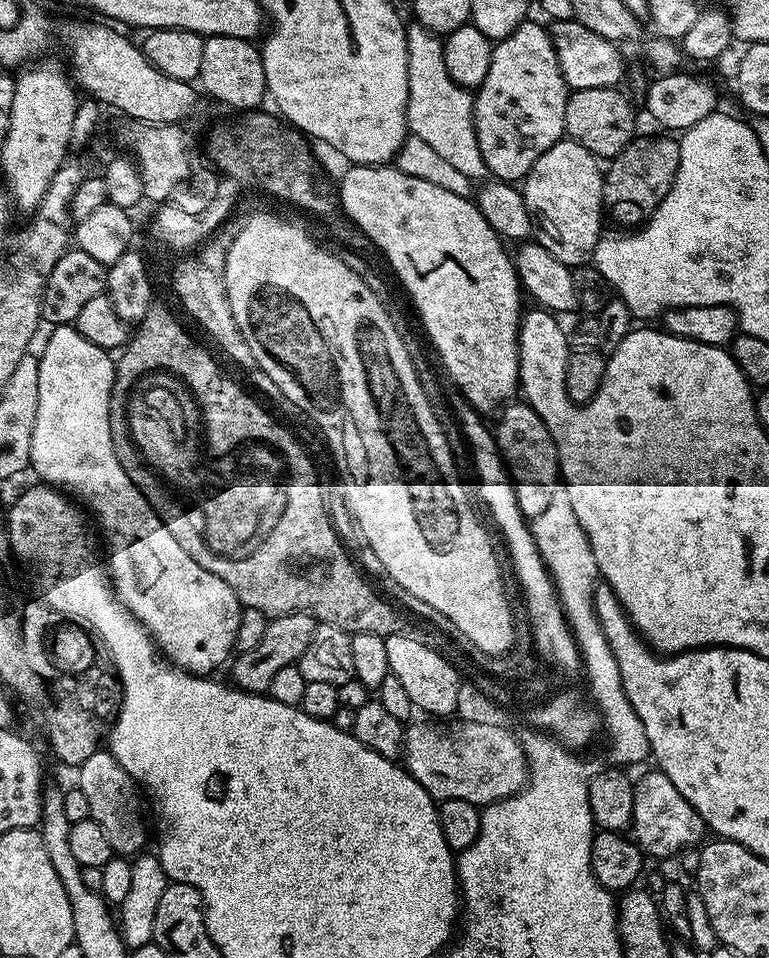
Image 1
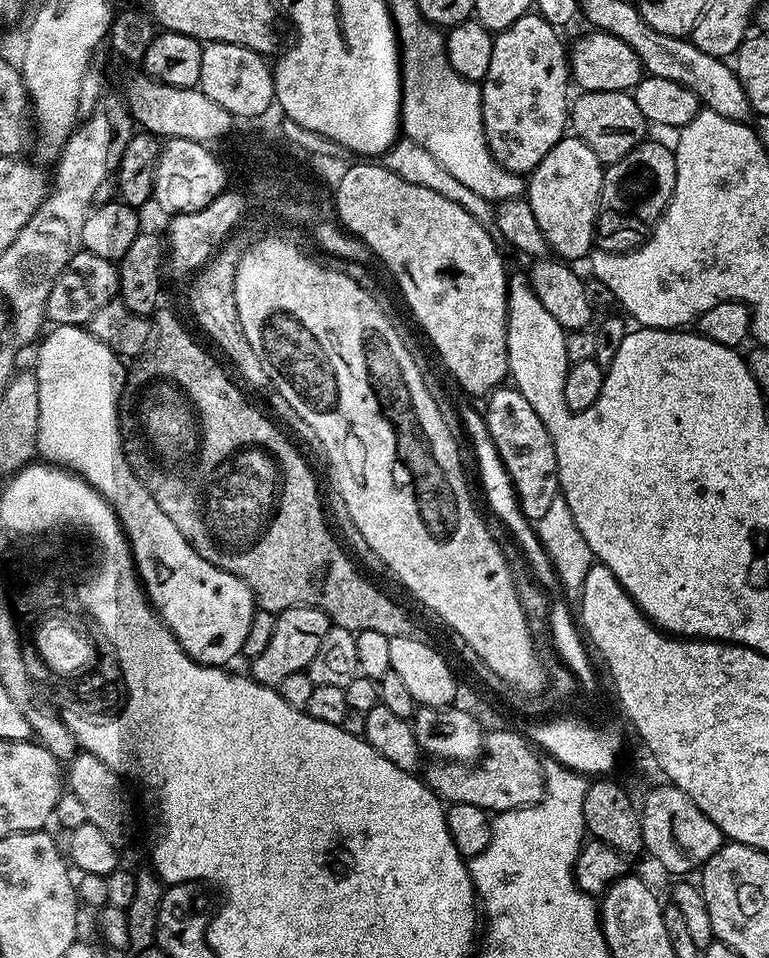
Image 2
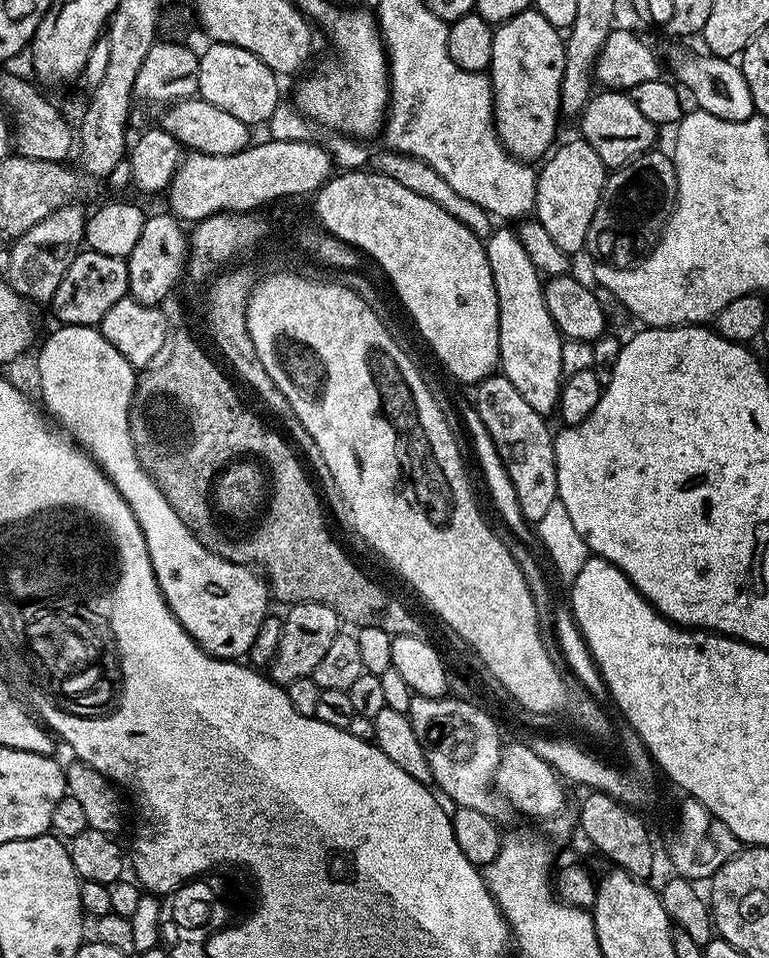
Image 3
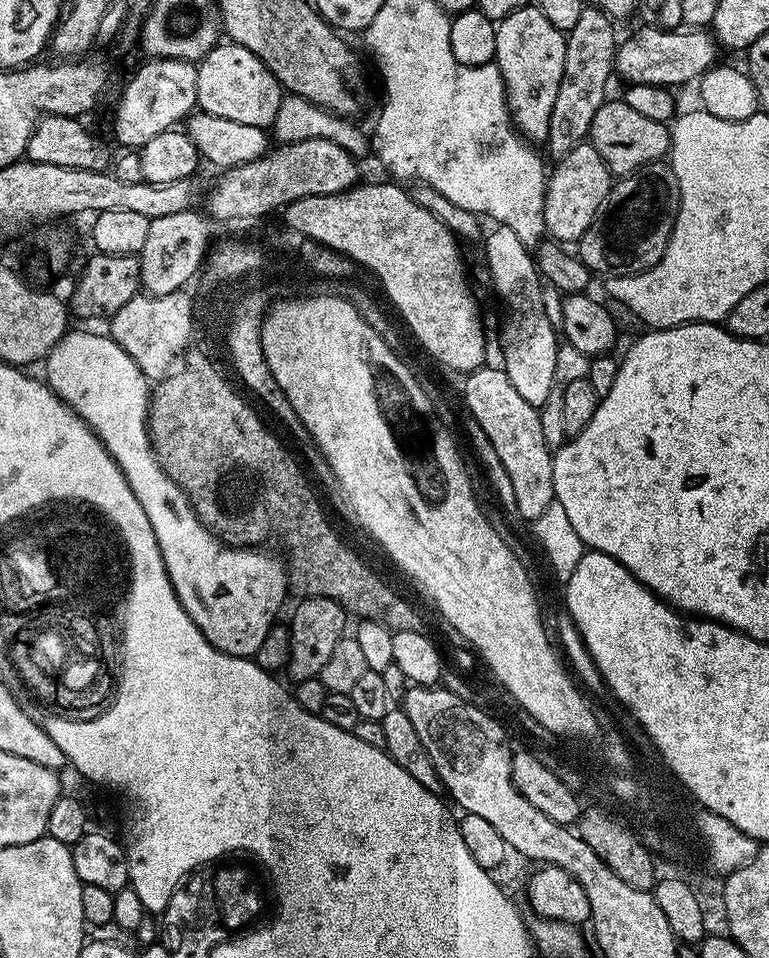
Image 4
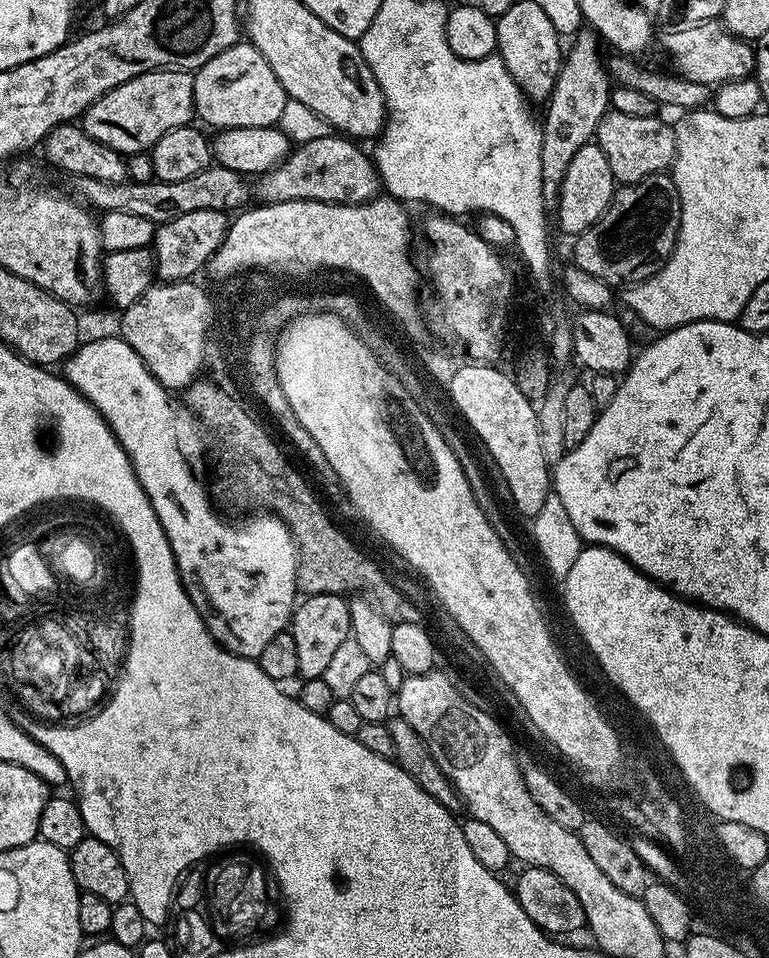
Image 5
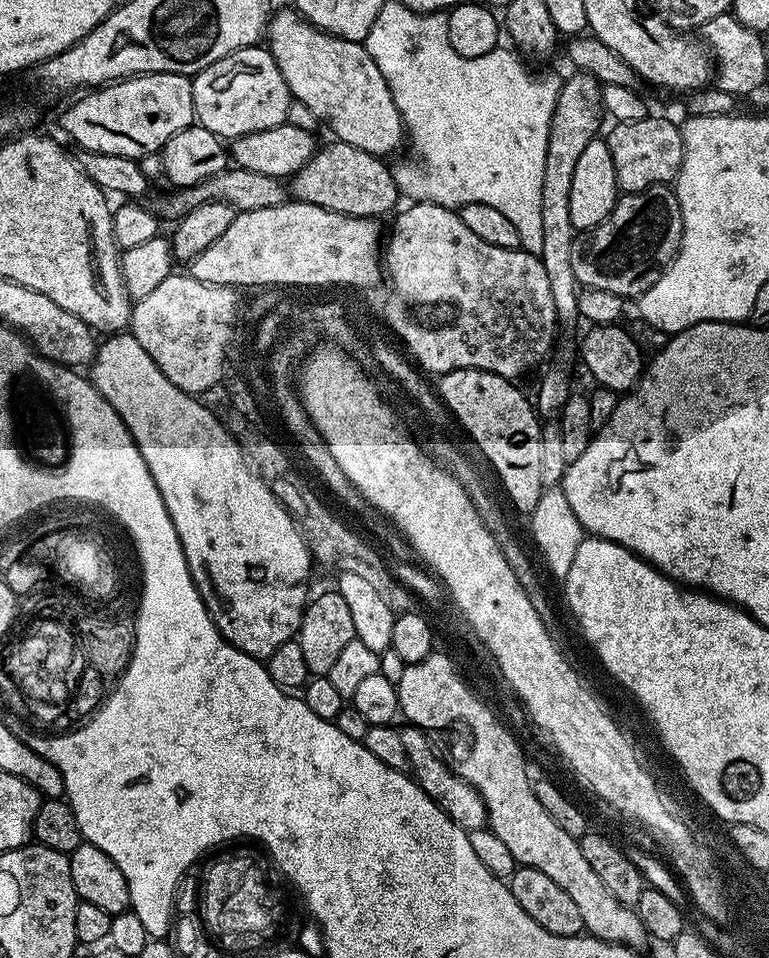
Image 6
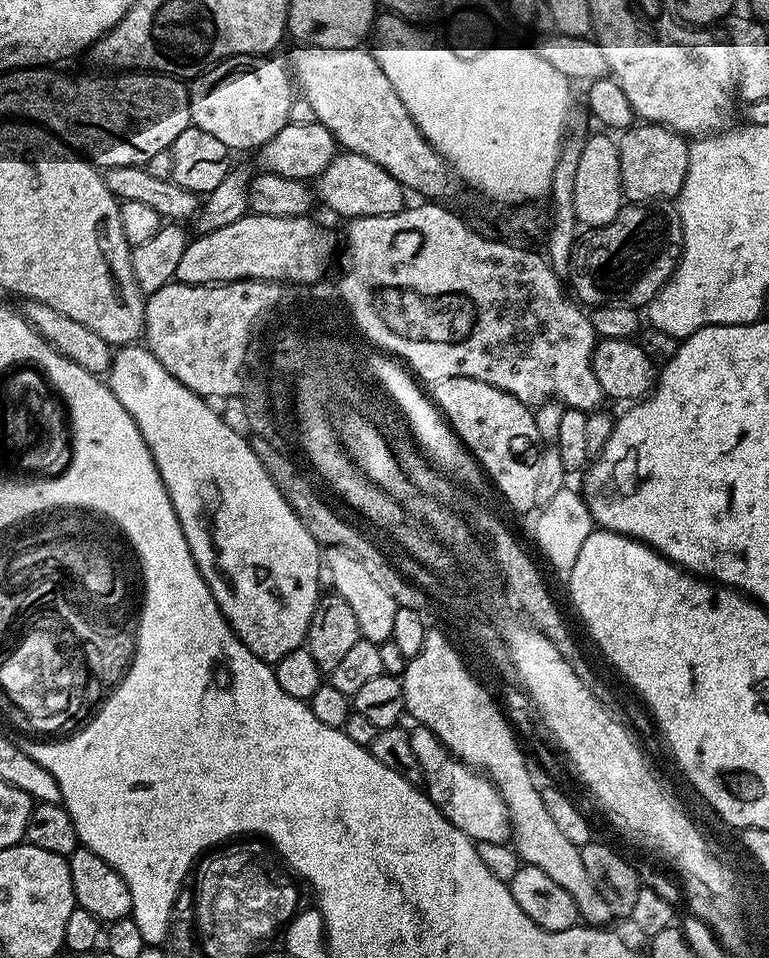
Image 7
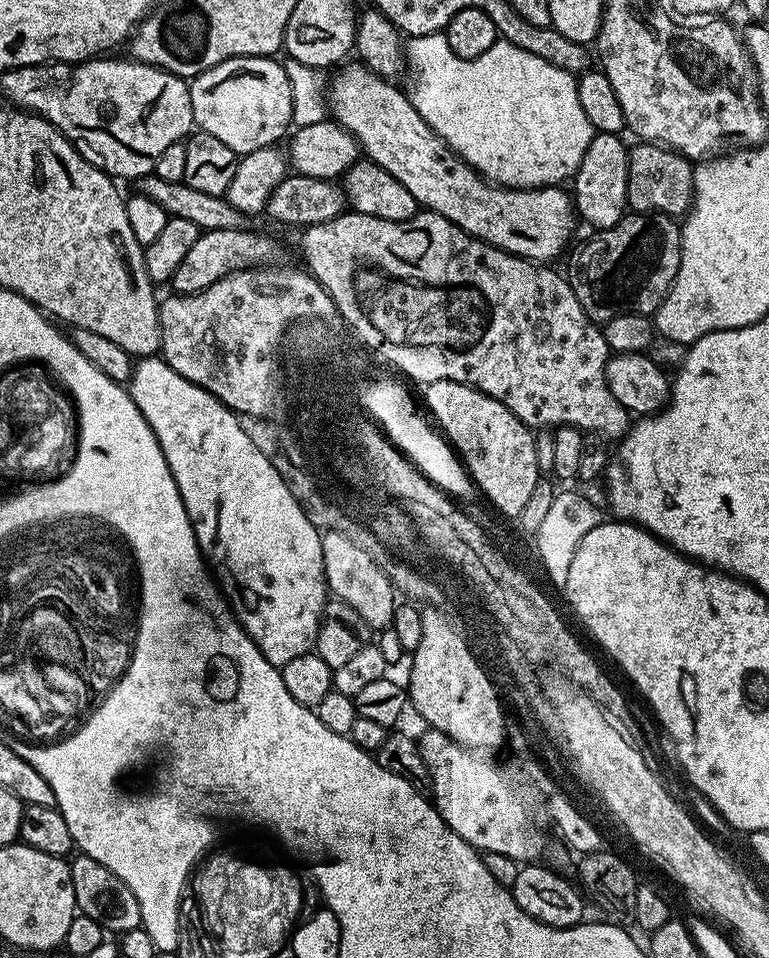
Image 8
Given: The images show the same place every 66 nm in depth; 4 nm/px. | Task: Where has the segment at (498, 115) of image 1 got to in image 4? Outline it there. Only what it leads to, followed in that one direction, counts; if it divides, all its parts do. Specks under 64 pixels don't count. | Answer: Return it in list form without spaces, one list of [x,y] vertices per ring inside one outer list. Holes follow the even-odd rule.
[[[534,6],[514,10],[496,25],[496,69],[504,79],[504,97],[508,99],[508,115],[516,131],[529,142],[547,141],[550,116],[557,101],[566,61],[567,35],[546,19],[546,14]]]

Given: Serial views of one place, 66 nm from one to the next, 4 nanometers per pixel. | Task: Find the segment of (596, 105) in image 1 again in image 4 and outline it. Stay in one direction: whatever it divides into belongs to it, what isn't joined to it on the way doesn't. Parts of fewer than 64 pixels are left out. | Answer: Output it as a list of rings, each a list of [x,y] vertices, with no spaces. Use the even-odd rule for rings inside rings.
[[[608,98],[598,107],[587,139],[594,146],[594,150],[602,154],[602,158],[608,163],[608,171],[616,178],[629,176],[634,170],[647,164],[663,161],[670,152],[669,125],[654,122],[654,118],[645,118],[631,106],[626,106],[620,98]]]

